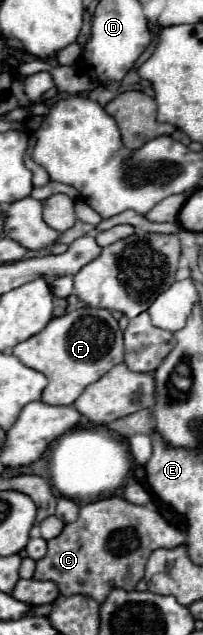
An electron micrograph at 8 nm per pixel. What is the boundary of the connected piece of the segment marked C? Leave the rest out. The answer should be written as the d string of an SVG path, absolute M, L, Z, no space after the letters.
M112 495L84 505L80 517L64 525L62 533L48 541L48 553L36 561L34 579L56 583L62 595L90 595L102 603L114 587L126 591L136 587L144 577L146 561L154 549L174 549L184 545L184 541L186 535L168 525L158 511L126 503L124 497Z

